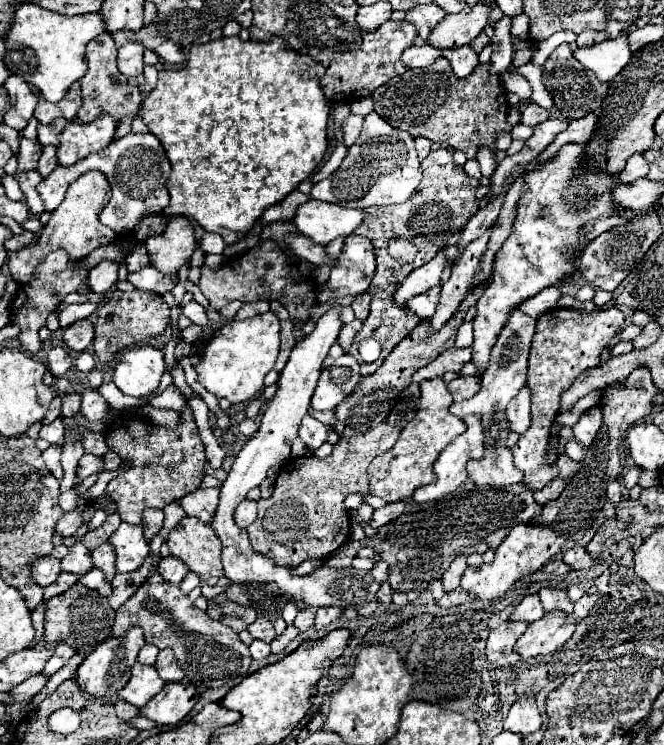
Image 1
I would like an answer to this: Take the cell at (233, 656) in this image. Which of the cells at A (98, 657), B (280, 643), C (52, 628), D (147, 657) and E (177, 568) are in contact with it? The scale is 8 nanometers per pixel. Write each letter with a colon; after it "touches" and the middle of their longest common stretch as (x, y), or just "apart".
A: touches (128, 628)
B: apart
C: touches (112, 622)
D: touches (153, 645)
E: touches (165, 579)

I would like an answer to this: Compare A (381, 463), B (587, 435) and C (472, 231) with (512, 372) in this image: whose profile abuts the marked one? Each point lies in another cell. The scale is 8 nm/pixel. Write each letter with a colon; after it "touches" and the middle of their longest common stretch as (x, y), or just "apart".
A: touches (453, 413)
B: apart
C: apart

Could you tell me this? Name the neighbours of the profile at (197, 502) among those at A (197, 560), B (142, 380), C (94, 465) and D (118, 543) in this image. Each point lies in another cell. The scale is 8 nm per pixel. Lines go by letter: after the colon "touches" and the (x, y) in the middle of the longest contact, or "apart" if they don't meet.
A: touches (198, 518)
B: apart
C: apart
D: apart

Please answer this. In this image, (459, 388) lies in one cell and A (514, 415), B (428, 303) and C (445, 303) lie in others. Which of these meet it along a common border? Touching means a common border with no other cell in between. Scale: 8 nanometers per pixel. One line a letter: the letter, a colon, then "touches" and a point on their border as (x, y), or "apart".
A: apart
B: apart
C: apart

